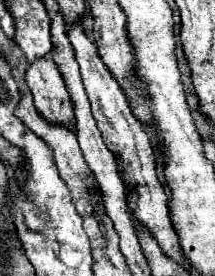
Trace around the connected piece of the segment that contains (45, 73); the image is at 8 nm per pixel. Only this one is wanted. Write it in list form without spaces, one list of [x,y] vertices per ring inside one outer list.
[[[50,54],[28,66],[26,84],[34,94],[34,106],[44,120],[52,124],[76,122],[70,96],[66,92],[66,86],[62,86],[58,68],[54,62],[50,62]]]

